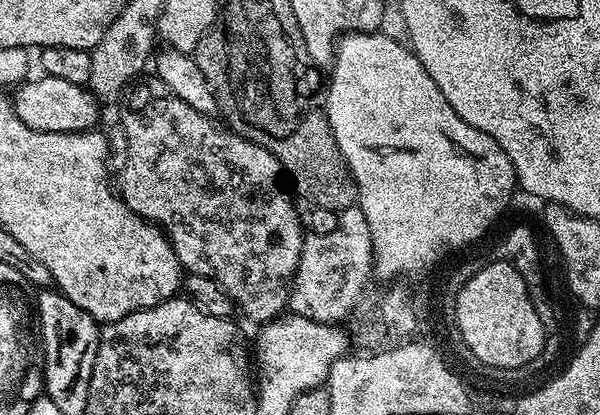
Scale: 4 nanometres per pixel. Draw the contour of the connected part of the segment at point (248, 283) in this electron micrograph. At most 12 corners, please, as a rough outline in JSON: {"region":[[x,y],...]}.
{"region":[[160,78],[123,91],[123,203],[240,315],[305,226],[279,161]]}

